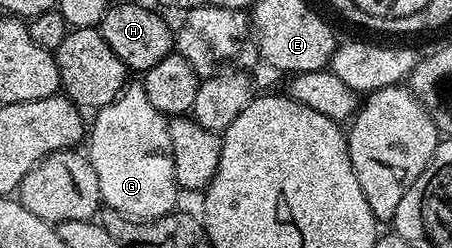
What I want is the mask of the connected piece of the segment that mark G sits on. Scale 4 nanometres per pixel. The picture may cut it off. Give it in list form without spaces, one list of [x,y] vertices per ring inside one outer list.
[[[130,82],[115,101],[105,107],[96,108],[94,115],[97,116],[91,119],[91,126],[87,131],[87,154],[99,181],[102,204],[108,210],[117,211],[138,221],[158,219],[171,214],[178,206],[179,188],[175,177],[169,119],[159,109],[155,109],[155,105],[151,105],[151,97],[147,97],[144,82]]]

